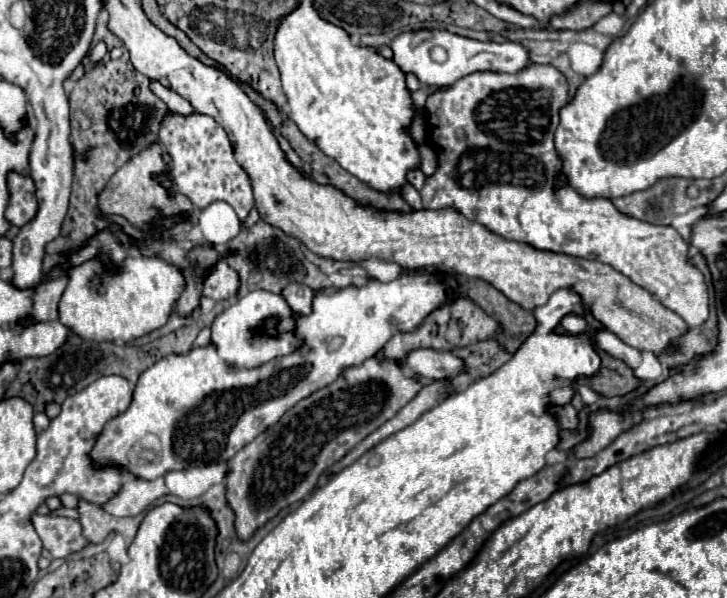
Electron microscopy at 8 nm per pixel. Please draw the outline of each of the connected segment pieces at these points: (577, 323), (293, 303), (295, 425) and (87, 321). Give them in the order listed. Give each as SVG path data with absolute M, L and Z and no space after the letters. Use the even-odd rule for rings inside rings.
M574 313L572 315L566 315L560 325L568 333L582 333L586 329L586 321L580 315L574 315Z
M290 283L288 287L284 287L282 297L288 301L290 309L294 311L294 315L310 315L312 313L312 299L314 299L314 291L306 285L300 283Z
M370 357L360 367L344 369L334 383L286 411L278 423L228 461L226 499L236 515L238 539L248 541L282 509L306 499L324 469L340 461L366 435L392 419L420 389L422 383L408 377L398 363Z
M132 253L122 263L122 273L110 275L104 269L102 259L88 261L70 269L66 291L60 299L60 323L72 329L78 337L88 341L134 341L156 329L160 329L176 309L176 299L184 291L182 269L166 263L158 257L144 257ZM100 283L106 285L104 293L98 293Z

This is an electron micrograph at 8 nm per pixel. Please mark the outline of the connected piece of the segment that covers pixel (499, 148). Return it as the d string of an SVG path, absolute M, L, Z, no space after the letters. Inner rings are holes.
M530 65L514 75L492 71L470 73L458 79L454 85L430 95L426 101L430 131L428 137L432 149L438 155L438 171L426 179L426 185L420 191L424 209L452 207L466 219L478 221L504 239L528 243L542 251L596 259L600 263L612 265L616 271L630 277L636 285L656 295L660 303L678 313L688 323L688 327L700 327L710 315L708 287L704 283L704 275L690 261L688 243L678 235L678 231L674 227L662 227L632 219L630 215L616 211L610 199L588 199L568 185L566 175L562 173L562 159L554 147L554 131L558 127L560 107L568 105L568 101L568 81L552 65ZM458 129L464 129L464 139L456 137Z

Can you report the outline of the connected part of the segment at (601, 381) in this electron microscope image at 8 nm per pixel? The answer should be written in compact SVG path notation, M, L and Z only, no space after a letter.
M598 351L598 353L602 357L600 373L590 379L580 379L578 381L580 385L588 385L606 397L624 397L640 387L640 379L624 361L608 355L606 351Z

